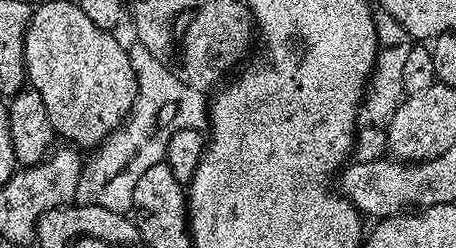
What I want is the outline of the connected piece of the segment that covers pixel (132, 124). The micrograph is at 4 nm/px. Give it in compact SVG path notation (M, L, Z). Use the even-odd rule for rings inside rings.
M137 44L129 47L132 68L138 81L138 95L130 117L108 135L93 151L94 159L82 168L80 184L76 184L74 202L80 206L100 204L112 212L127 213L133 207L136 184L152 164L166 157L168 140L181 130L202 130L208 122L208 98L196 88L188 88L148 48Z

